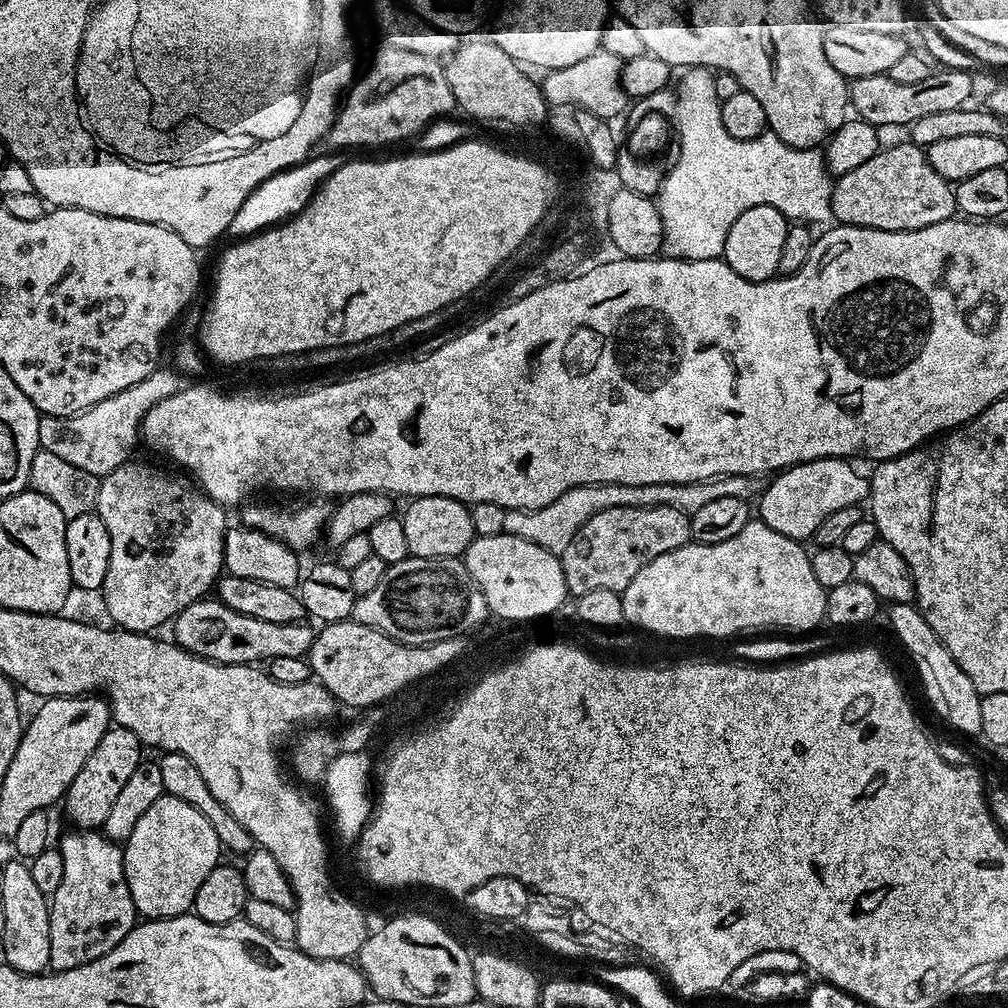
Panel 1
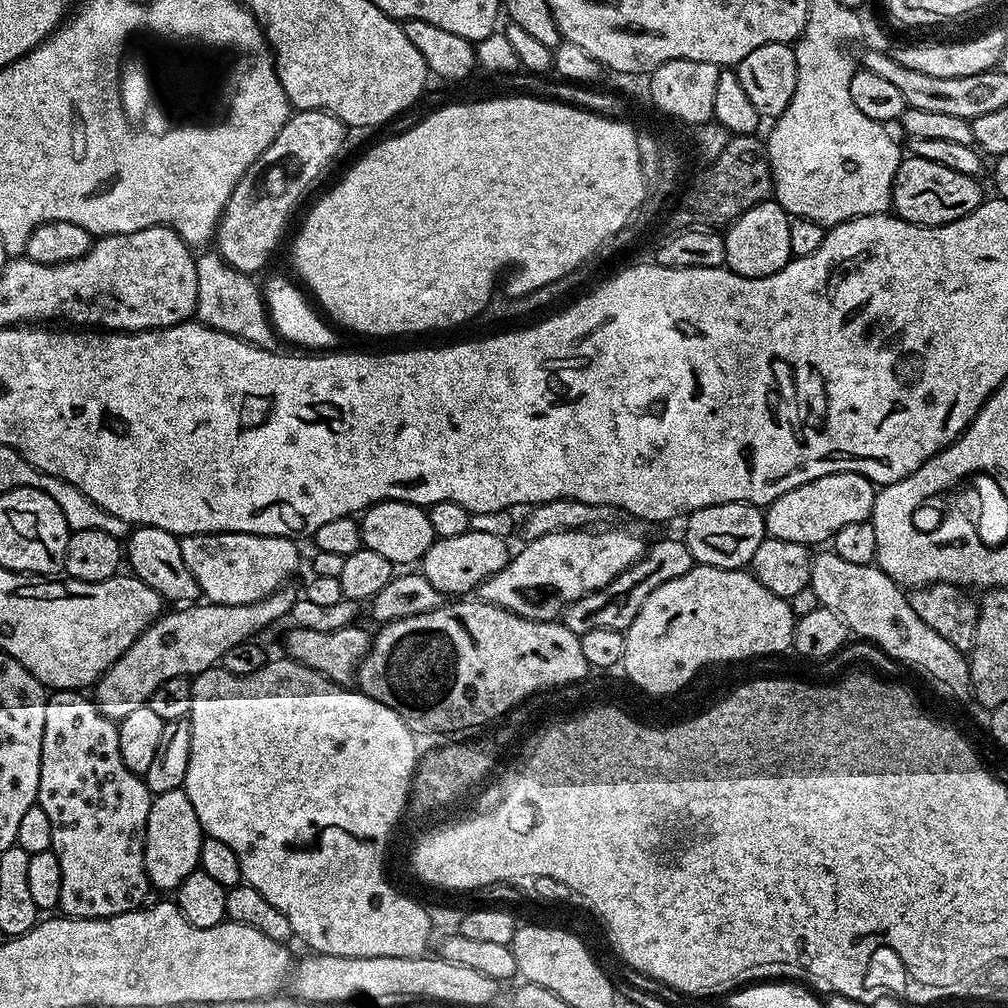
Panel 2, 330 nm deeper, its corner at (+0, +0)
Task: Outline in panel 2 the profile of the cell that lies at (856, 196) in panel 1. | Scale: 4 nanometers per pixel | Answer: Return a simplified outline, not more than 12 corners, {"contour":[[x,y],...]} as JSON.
{"contour":[[913,154],[892,173],[890,208],[933,228],[970,214],[975,176]]}

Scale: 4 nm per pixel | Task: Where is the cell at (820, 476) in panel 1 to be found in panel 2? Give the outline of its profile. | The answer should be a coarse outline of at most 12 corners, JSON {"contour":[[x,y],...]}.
{"contour":[[814,478],[767,505],[767,535],[827,545],[871,517],[877,485]]}

